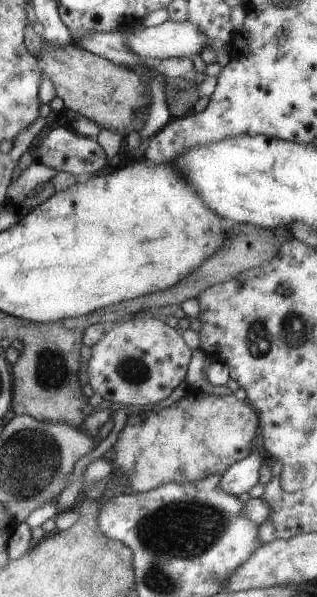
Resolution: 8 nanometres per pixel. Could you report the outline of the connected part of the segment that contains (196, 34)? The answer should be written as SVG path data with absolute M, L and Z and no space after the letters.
M169 20L153 28L137 29L137 25L126 28L126 46L140 58L168 59L199 54L208 46L207 34L202 29L181 20Z

